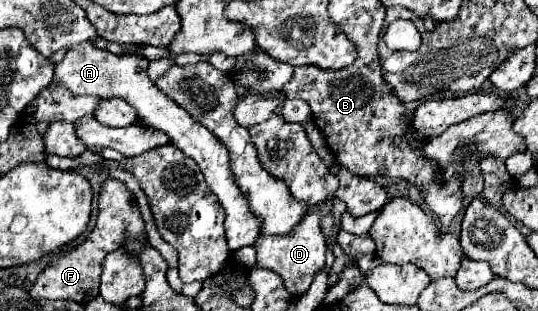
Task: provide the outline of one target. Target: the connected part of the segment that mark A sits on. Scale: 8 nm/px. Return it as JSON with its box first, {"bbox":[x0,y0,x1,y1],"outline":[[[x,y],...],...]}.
{"bbox":[53,42,261,252],"outline":[[[81,42],[79,46],[73,46],[59,64],[55,64],[53,82],[65,84],[75,96],[95,94],[99,98],[123,98],[127,104],[131,104],[145,124],[165,132],[185,156],[197,162],[197,166],[201,168],[205,176],[207,186],[225,208],[225,214],[227,214],[225,232],[227,232],[229,248],[235,252],[243,246],[253,244],[257,236],[261,234],[261,220],[257,220],[257,216],[249,212],[245,194],[239,192],[239,188],[235,186],[235,180],[229,170],[227,148],[205,126],[197,124],[181,106],[173,104],[169,96],[157,90],[157,86],[147,76],[147,66],[149,66],[149,60],[143,60],[141,56],[115,56],[111,52],[95,48],[91,42]]]}

